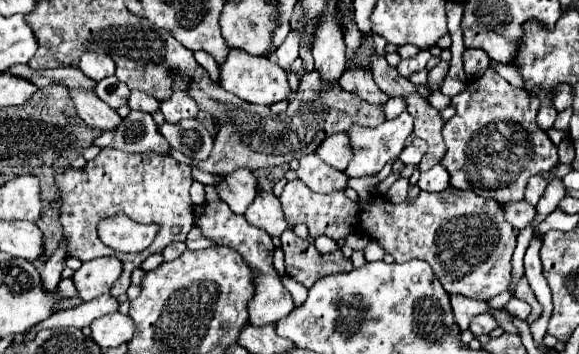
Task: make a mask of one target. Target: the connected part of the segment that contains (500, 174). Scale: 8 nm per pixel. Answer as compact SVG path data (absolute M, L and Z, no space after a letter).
M488 69L482 77L470 79L466 89L452 97L450 103L456 109L456 115L446 121L442 127L442 137L446 143L446 153L442 157L442 165L450 173L450 185L456 189L468 189L476 195L500 199L500 203L522 201L526 183L536 173L548 173L556 161L558 151L550 137L536 125L538 99L528 91L512 87L506 79L502 79L494 69Z

